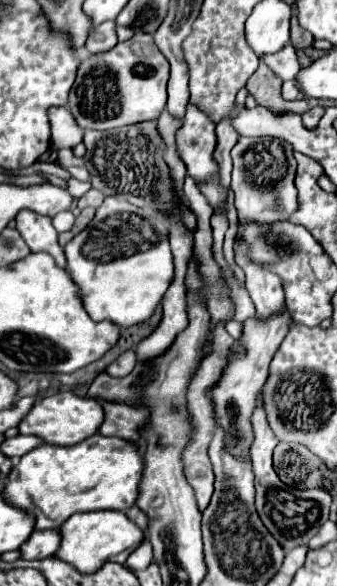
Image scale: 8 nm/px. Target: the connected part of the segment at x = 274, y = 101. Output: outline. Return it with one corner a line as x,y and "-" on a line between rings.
260,63
260,67
256,69
256,73
248,79
246,89
248,93
256,99
258,105
268,107
272,111
284,113
284,111
292,111
292,113
306,113
312,103
302,99
302,101
284,101
281,95
282,80
276,77
264,63

